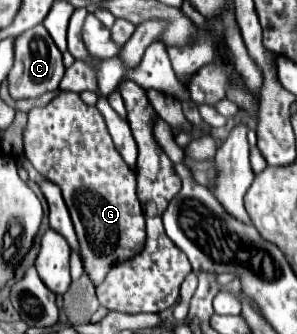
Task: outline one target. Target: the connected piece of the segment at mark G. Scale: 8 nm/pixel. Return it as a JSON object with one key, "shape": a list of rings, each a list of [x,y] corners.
{"shape":[[[61,92],[45,108],[33,108],[23,130],[23,142],[27,160],[61,188],[79,240],[85,274],[93,286],[99,286],[111,266],[133,258],[145,246],[145,214],[135,194],[135,172],[115,150],[101,112],[87,106],[75,92]]]}

